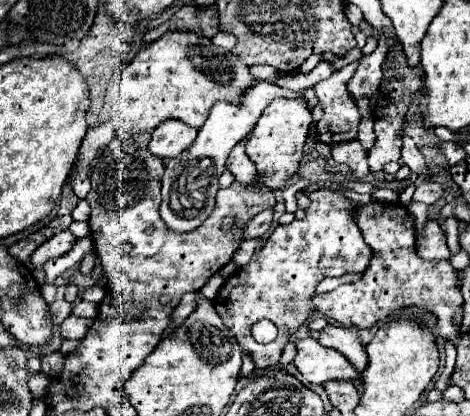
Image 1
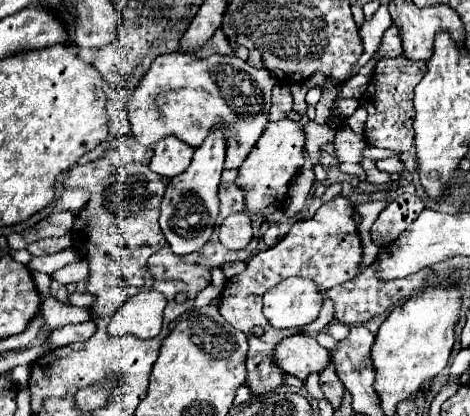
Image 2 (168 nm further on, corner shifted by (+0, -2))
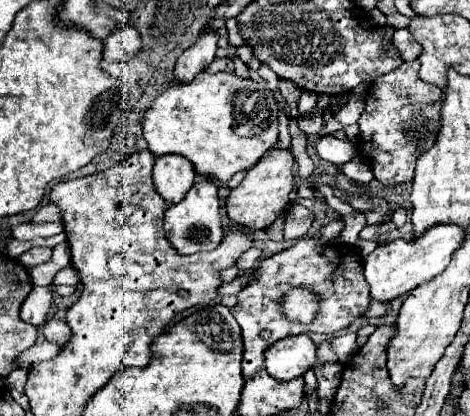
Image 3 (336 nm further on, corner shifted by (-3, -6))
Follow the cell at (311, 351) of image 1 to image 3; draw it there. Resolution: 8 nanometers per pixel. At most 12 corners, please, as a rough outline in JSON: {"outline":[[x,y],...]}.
{"outline":[[309,335],[279,339],[265,367],[279,381],[301,377],[317,359]]}

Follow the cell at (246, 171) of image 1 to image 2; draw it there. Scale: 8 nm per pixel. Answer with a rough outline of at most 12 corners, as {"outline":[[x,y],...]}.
{"outline":[[158,55],[128,101],[132,135],[198,147],[228,125],[238,169],[276,77],[234,55]]}

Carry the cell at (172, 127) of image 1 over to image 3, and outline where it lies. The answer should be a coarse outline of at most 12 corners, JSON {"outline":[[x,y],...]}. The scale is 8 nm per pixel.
{"outline":[[163,155],[153,183],[175,205],[195,183],[189,159]]}

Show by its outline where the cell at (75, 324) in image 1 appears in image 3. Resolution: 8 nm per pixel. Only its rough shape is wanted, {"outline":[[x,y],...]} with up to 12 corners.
{"outline":[[49,319],[43,325],[47,341],[69,343],[71,327],[61,319]]}

